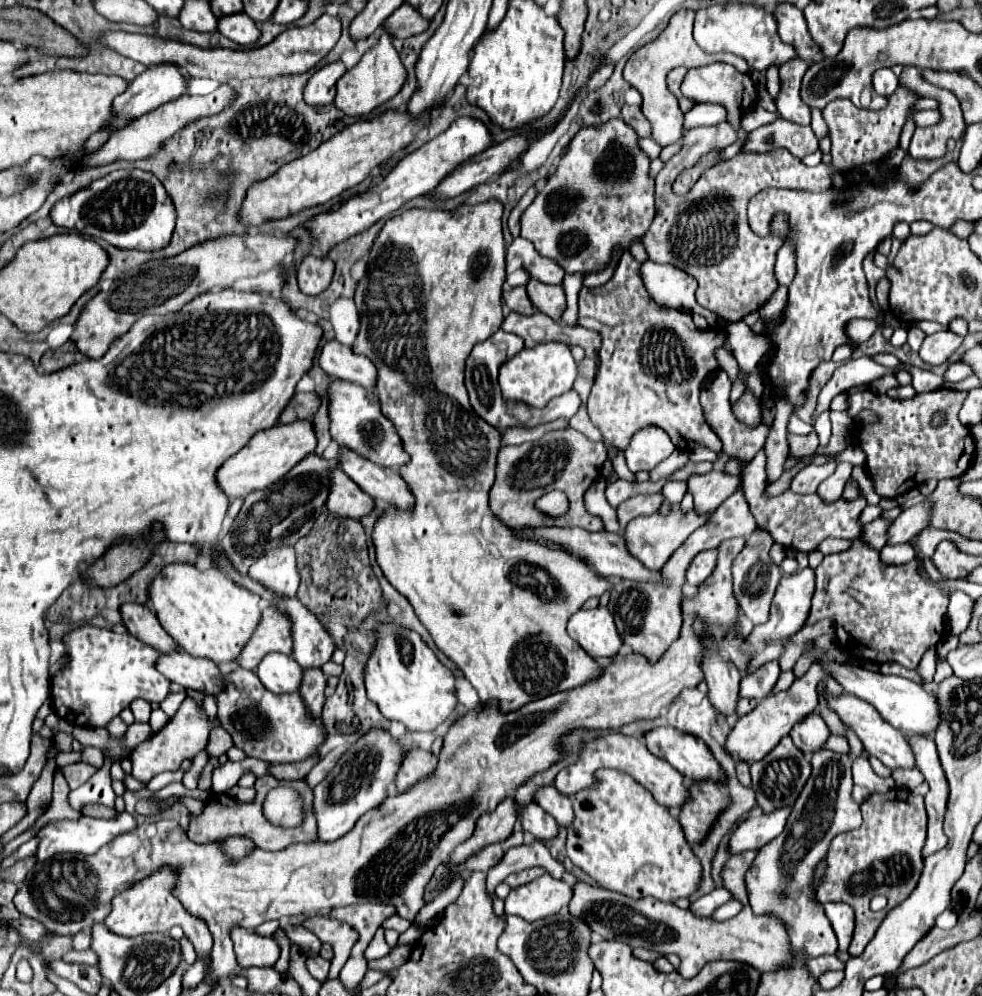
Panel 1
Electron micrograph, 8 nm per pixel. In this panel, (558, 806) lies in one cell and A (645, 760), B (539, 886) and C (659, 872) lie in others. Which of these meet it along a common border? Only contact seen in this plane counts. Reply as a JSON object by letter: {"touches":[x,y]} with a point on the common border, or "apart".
{"A":{"touches":[559,791]},"B":"apart","C":{"touches":[572,811]}}

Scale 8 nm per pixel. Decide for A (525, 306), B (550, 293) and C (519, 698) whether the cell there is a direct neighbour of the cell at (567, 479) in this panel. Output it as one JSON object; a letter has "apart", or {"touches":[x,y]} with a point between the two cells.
{"A":"apart","B":"apart","C":{"touches":[489,491]}}

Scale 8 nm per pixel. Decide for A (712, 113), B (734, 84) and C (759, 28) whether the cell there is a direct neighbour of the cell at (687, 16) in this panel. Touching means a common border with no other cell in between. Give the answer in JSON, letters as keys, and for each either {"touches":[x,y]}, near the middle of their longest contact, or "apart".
{"A":{"touches":[683,122]},"B":{"touches":[720,61]},"C":{"touches":[714,52]}}

